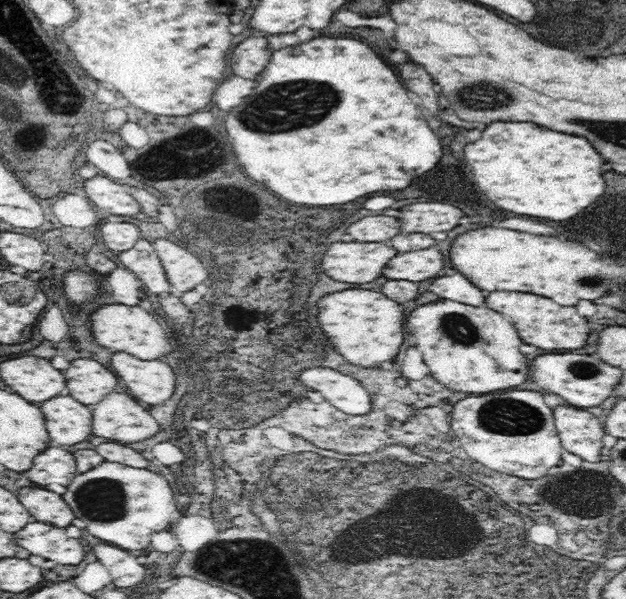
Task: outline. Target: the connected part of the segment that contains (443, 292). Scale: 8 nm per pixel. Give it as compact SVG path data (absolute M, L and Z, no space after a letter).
M443 276L443 278L433 278L429 288L433 294L439 296L439 300L455 300L461 304L469 304L469 306L481 306L485 302L487 292L477 290L473 284L469 284L469 280L465 280L465 276Z

